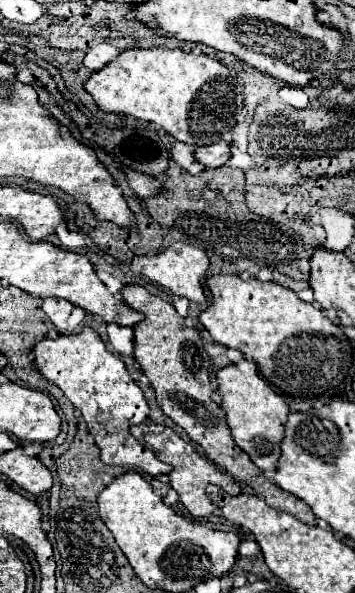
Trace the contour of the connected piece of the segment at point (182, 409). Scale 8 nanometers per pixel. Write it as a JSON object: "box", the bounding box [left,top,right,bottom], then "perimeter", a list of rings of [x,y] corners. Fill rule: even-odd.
{"box":[120,285,316,525],"perimeter":[[[124,285],[120,293],[122,293],[122,299],[134,311],[144,313],[144,319],[134,325],[134,353],[132,355],[140,363],[142,373],[150,379],[156,391],[156,401],[160,409],[174,423],[178,423],[190,435],[192,441],[196,441],[206,451],[210,461],[214,461],[220,469],[224,469],[236,481],[250,485],[260,497],[266,497],[264,501],[268,505],[294,515],[298,521],[306,525],[316,525],[316,515],[302,499],[270,483],[264,477],[264,473],[248,459],[248,455],[244,455],[240,447],[234,447],[236,443],[232,443],[232,435],[228,431],[224,411],[220,411],[220,405],[210,399],[212,395],[210,375],[208,375],[210,357],[204,345],[200,343],[198,331],[184,325],[184,319],[176,313],[174,305],[148,293],[142,285]]]}

